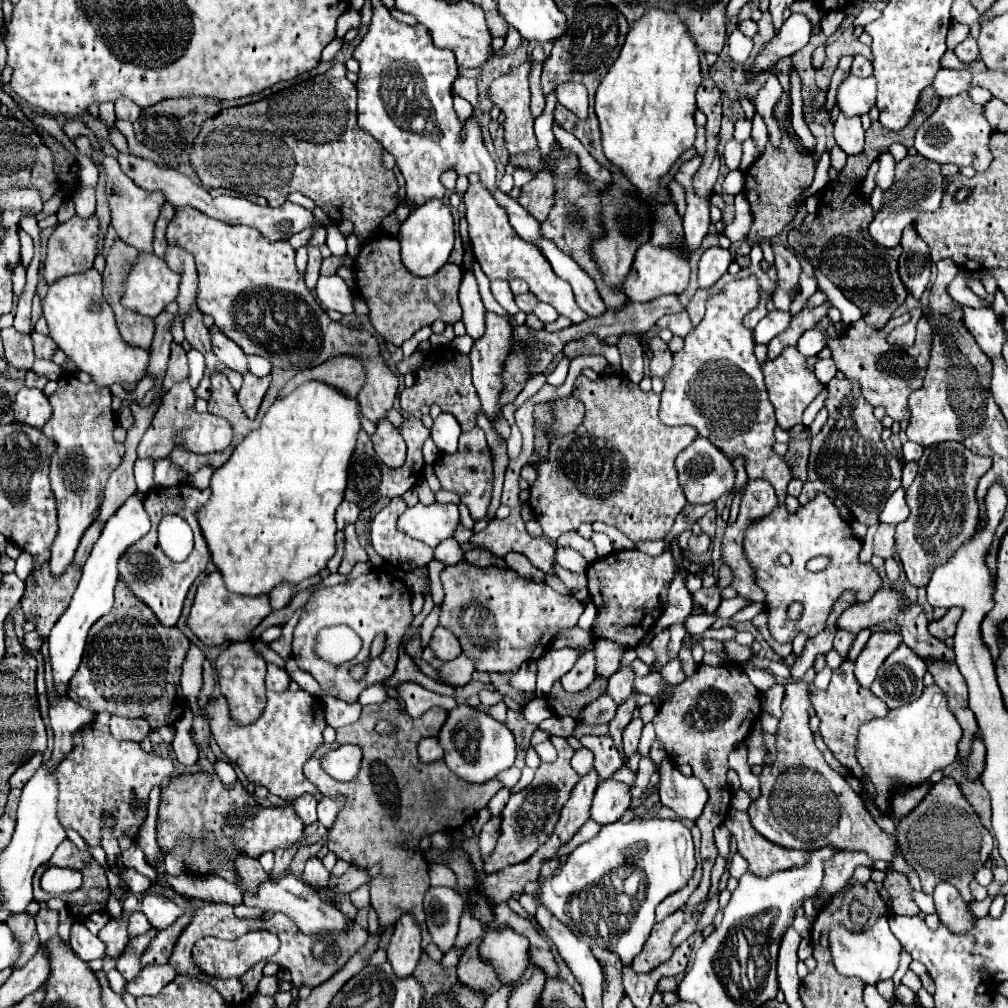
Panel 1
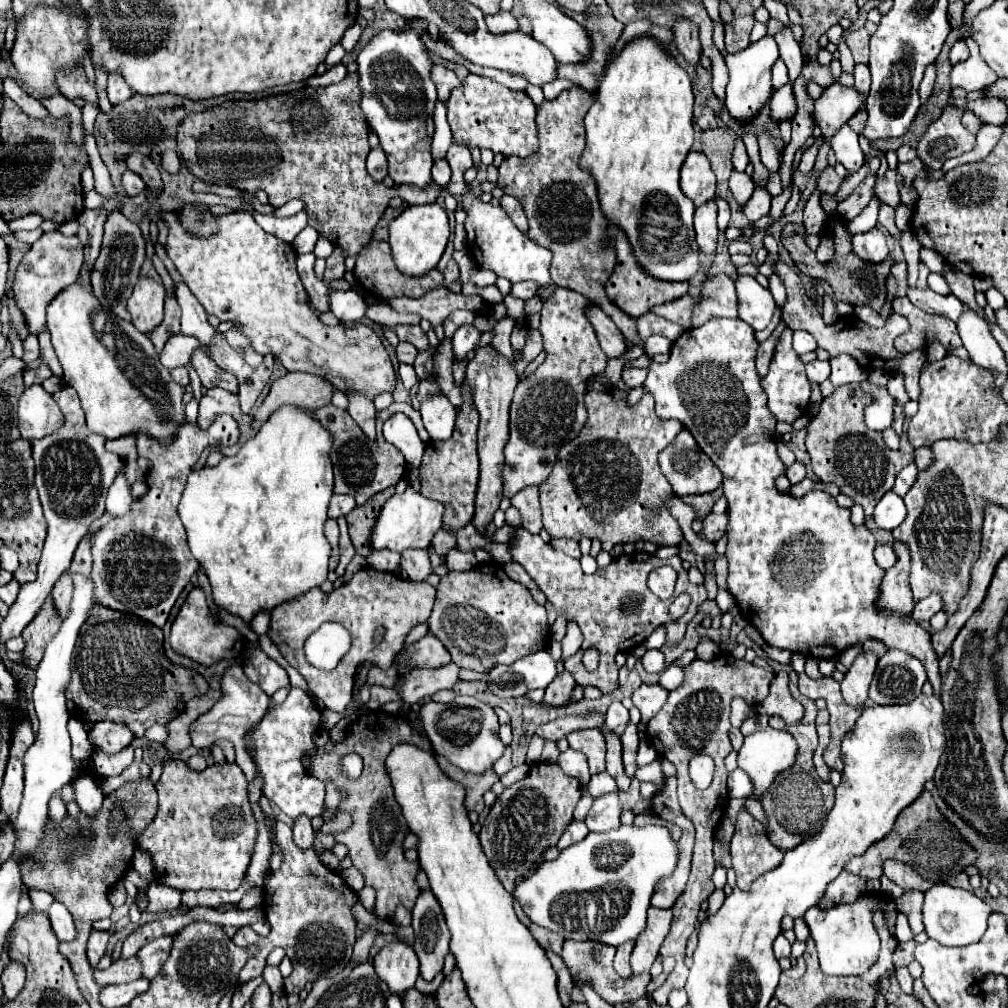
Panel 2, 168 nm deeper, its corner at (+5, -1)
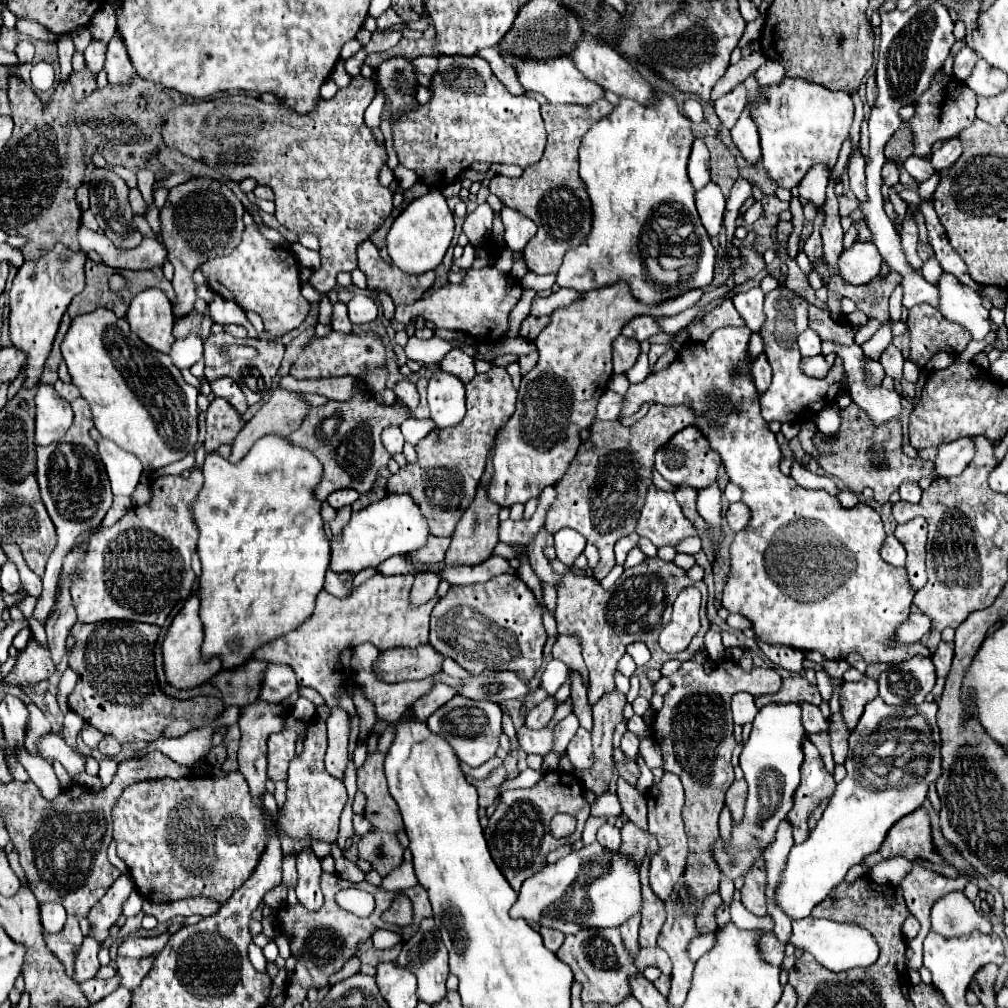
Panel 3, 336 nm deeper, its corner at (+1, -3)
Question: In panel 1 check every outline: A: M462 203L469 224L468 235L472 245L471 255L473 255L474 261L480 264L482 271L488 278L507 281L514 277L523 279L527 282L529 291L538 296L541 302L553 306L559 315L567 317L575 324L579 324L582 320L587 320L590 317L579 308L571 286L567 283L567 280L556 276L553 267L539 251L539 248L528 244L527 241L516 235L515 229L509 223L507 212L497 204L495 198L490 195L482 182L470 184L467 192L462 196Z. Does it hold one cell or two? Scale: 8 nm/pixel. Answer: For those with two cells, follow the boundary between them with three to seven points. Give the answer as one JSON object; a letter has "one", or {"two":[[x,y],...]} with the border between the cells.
{"A":"one"}

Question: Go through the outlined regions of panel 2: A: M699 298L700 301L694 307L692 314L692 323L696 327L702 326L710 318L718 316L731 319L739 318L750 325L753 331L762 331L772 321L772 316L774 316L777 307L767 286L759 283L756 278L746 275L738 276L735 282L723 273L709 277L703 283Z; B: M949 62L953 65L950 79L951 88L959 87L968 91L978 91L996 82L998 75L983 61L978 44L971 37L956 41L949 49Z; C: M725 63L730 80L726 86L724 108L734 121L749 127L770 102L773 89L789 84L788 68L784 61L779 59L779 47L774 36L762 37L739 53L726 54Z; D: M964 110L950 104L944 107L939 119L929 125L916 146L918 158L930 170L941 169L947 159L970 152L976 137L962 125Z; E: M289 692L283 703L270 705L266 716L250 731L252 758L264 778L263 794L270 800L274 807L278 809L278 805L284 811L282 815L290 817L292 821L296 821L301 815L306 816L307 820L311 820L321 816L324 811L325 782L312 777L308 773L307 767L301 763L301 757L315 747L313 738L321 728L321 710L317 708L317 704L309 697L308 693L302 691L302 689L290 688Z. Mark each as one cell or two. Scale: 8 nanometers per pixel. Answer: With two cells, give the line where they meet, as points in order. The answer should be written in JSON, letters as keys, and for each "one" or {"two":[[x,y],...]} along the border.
{"A":{"two":[[734,282],[736,300],[738,317]]},"B":{"two":[[965,40],[968,56],[953,65]]},"C":{"two":[[778,57],[770,68],[770,79],[773,88]]},"D":"one","E":"one"}

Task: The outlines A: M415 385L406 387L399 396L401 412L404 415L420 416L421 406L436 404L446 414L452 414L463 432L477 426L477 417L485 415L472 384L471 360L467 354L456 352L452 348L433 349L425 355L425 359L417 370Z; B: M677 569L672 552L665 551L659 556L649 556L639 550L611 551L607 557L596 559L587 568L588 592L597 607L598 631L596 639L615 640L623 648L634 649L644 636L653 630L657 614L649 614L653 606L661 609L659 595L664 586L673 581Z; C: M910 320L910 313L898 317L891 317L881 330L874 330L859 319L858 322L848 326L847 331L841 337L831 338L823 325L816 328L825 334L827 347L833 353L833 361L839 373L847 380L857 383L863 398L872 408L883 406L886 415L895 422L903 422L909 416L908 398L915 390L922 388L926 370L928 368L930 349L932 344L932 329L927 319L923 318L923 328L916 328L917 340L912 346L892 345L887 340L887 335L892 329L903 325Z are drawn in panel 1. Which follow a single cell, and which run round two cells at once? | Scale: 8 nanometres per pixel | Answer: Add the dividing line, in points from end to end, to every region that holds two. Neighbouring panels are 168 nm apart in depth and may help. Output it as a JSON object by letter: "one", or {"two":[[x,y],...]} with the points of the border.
{"A":"one","B":"one","C":"one"}

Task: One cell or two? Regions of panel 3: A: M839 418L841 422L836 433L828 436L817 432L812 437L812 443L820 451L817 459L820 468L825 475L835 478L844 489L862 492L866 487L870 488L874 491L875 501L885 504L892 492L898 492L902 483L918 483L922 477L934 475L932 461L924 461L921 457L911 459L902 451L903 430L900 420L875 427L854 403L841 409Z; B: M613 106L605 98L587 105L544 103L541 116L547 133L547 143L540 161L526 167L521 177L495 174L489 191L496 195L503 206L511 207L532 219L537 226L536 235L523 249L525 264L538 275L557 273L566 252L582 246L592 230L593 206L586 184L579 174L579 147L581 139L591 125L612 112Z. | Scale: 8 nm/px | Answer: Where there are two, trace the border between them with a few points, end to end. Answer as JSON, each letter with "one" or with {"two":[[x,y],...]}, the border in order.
{"A":"one","B":"one"}

